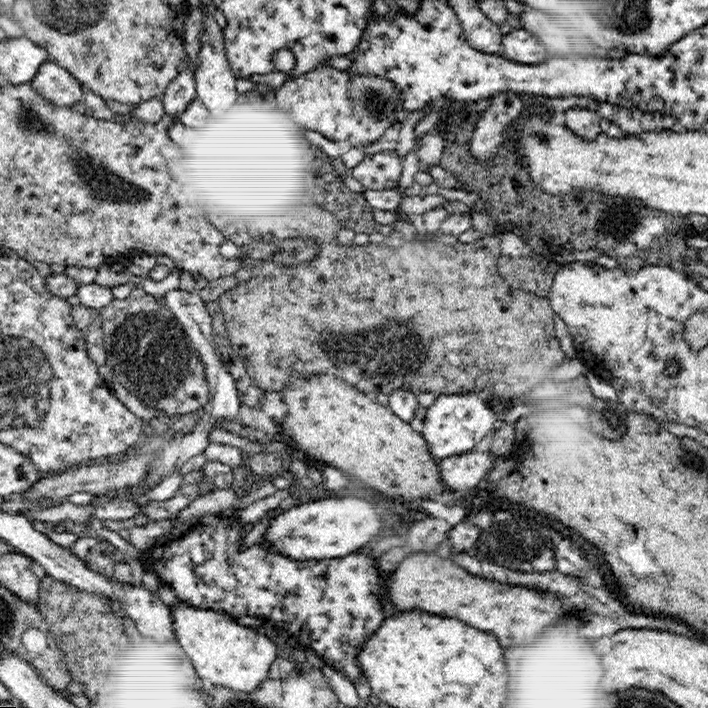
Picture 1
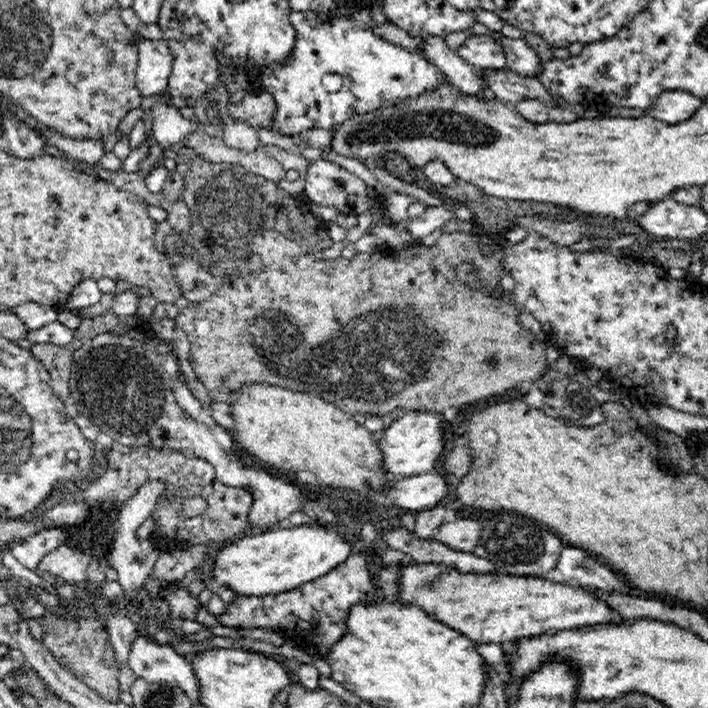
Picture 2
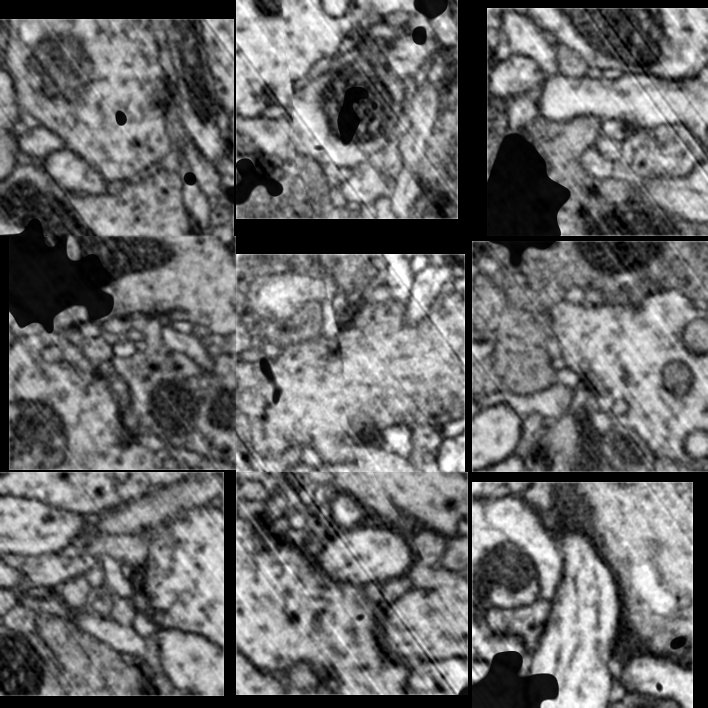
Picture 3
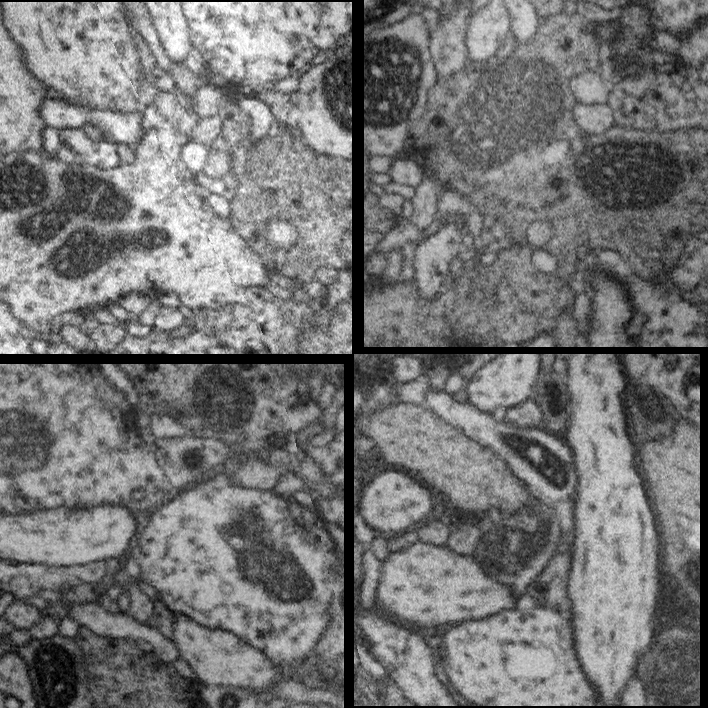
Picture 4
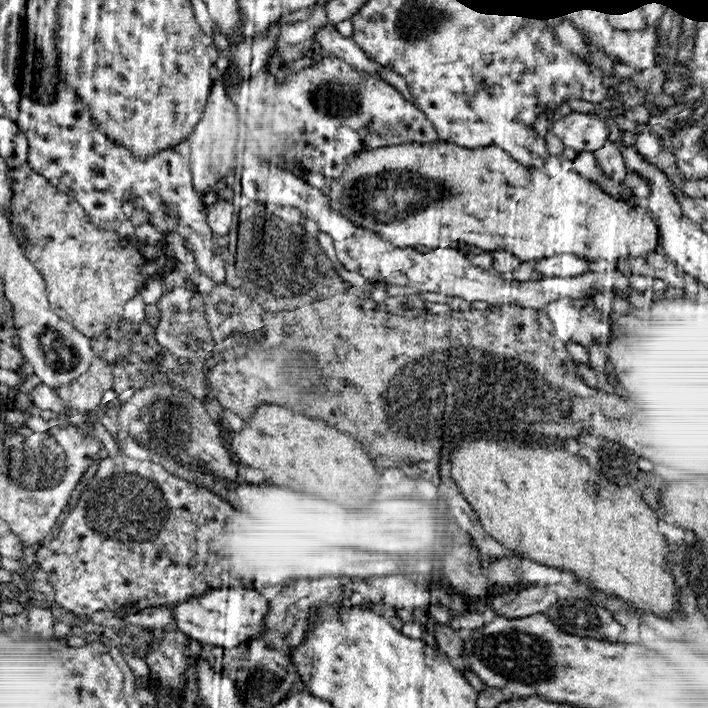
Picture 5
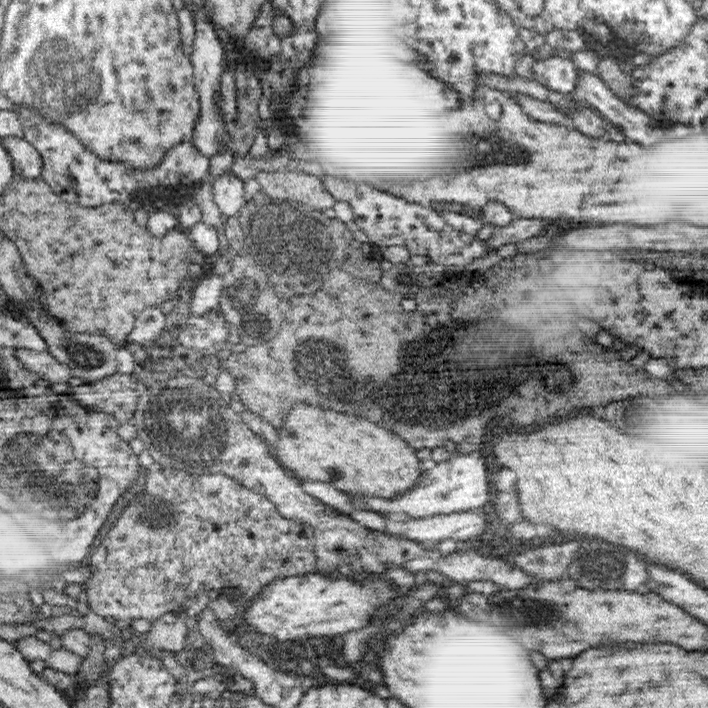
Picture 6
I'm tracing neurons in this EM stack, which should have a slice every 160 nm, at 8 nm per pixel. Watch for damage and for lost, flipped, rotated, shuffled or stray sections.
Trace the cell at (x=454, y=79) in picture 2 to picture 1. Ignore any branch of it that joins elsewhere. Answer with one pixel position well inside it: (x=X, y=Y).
(x=481, y=33)

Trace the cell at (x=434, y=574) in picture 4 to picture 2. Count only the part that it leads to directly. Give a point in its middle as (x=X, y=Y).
(x=490, y=609)

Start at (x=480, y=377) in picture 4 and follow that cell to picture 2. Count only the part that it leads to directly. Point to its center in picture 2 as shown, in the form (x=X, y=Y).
(x=411, y=447)

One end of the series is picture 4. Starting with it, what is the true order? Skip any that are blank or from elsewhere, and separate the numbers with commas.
4, 3, 1, 2, 6, 5

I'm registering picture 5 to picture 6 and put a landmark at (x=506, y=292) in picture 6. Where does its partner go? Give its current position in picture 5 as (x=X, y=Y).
(x=506, y=331)

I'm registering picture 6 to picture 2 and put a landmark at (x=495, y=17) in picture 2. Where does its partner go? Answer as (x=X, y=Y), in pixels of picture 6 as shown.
(x=549, y=42)

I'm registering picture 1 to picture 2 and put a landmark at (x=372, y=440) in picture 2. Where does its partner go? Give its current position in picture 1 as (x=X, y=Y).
(x=394, y=425)

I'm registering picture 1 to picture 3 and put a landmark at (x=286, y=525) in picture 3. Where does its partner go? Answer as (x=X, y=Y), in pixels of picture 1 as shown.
(x=274, y=488)

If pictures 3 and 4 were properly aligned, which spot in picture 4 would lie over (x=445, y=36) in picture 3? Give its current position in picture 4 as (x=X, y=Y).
(x=459, y=8)

